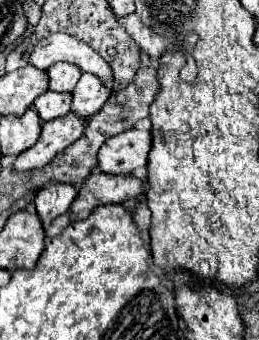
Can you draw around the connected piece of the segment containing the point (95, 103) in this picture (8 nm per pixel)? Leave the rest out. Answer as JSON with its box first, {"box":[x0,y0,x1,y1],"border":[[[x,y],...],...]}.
{"box":[72,74,112,118],"border":[[[82,74],[80,82],[74,88],[72,98],[72,112],[84,118],[94,116],[94,112],[100,112],[102,104],[106,104],[112,96],[112,88],[104,88],[102,80],[94,74]]]}

